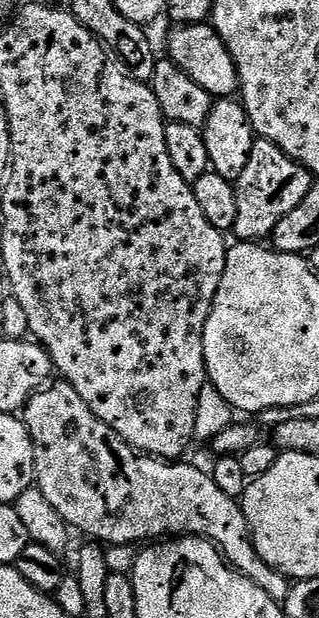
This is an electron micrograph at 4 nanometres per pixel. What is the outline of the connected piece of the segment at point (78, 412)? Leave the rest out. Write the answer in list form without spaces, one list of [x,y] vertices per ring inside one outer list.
[[[51,383],[31,396],[24,409],[24,419],[34,443],[36,486],[71,529],[79,528],[84,535],[94,539],[91,541],[106,546],[138,546],[163,538],[197,536],[215,545],[230,567],[249,576],[273,600],[284,602],[288,598],[292,582],[284,574],[272,570],[272,566],[260,558],[256,546],[250,541],[250,527],[241,503],[231,493],[224,491],[209,471],[201,472],[190,464],[182,464],[186,462],[167,462],[156,456],[139,454],[133,446],[124,442],[124,438],[120,438],[120,434],[116,434],[116,430],[92,414],[88,402],[76,394],[71,384],[57,383]]]

